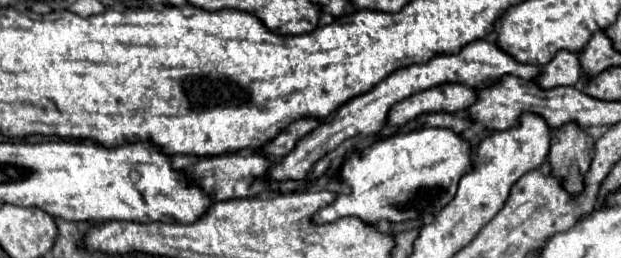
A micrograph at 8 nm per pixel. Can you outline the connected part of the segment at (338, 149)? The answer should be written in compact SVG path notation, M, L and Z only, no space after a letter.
M476 41L466 45L460 53L456 55L438 55L430 59L428 63L422 65L410 65L404 69L398 69L396 73L388 75L384 81L380 81L374 89L368 93L362 93L348 103L344 103L332 117L324 119L314 131L304 135L296 147L276 161L272 169L266 173L268 181L318 181L324 177L330 169L334 169L352 147L364 147L368 143L370 135L378 133L388 119L388 111L394 103L400 99L406 99L418 91L426 91L444 83L462 83L472 89L476 87L486 87L488 83L494 83L502 75L516 75L520 79L534 79L538 75L538 67L524 67L522 63L516 63L516 59L508 59L504 51L496 47L496 43L486 43L486 41Z

